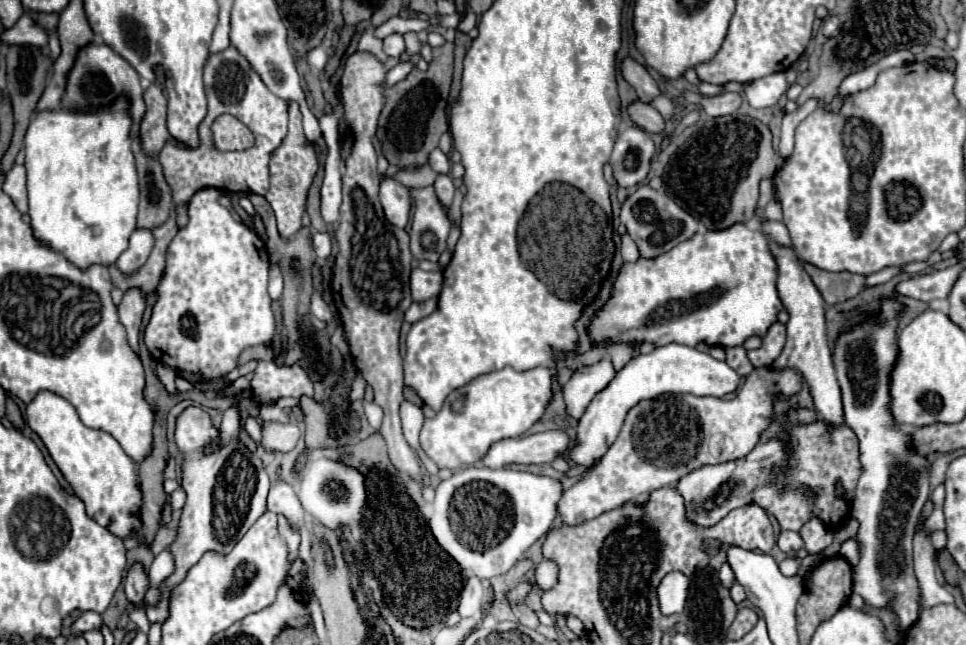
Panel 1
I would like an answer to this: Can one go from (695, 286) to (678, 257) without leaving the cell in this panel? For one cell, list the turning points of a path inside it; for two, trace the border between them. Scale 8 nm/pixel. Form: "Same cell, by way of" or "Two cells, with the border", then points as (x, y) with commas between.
Same cell, by way of (690, 278)

